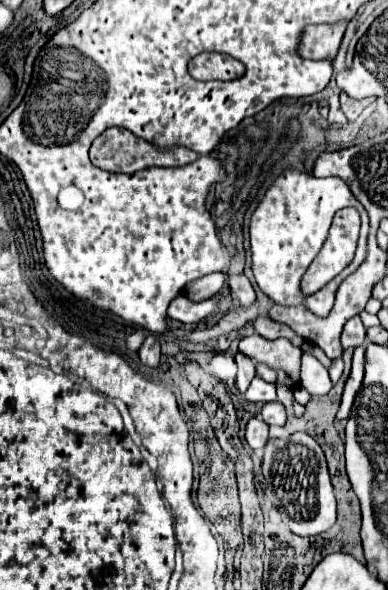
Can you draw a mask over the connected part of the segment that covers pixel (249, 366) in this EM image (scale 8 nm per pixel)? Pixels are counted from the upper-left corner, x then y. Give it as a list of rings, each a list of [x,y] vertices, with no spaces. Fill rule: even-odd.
[[[241,353],[235,355],[235,363],[239,367],[239,371],[237,371],[237,389],[239,389],[239,393],[245,393],[251,379],[255,377],[255,363]]]

